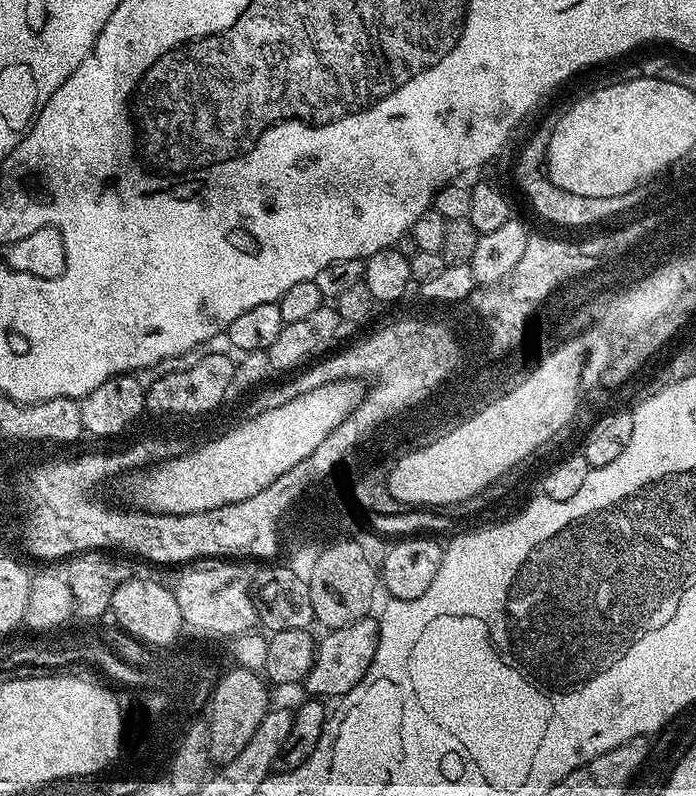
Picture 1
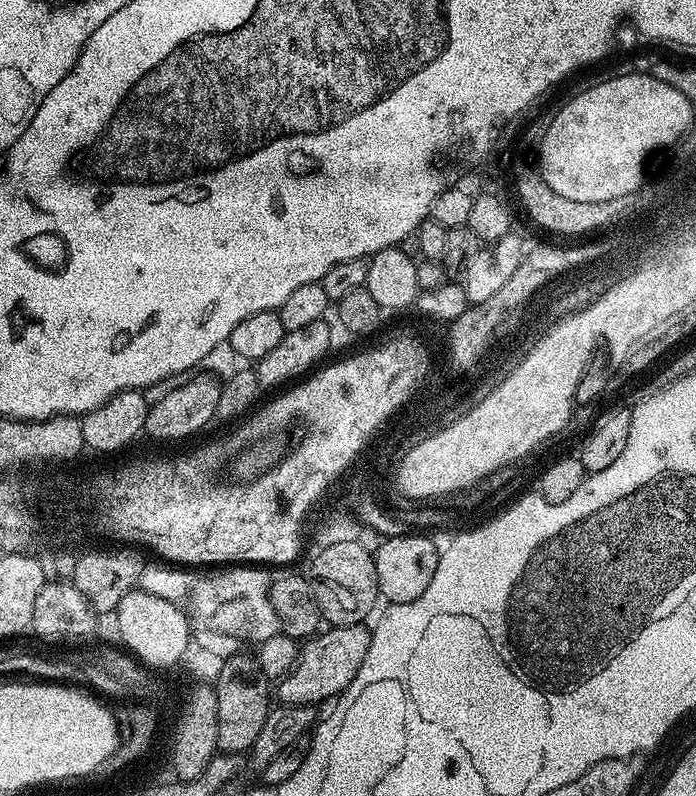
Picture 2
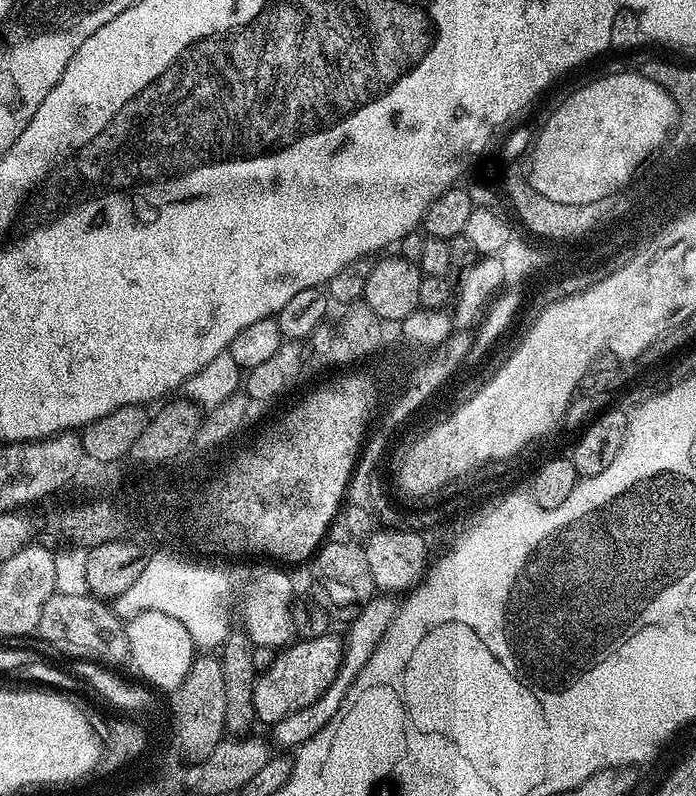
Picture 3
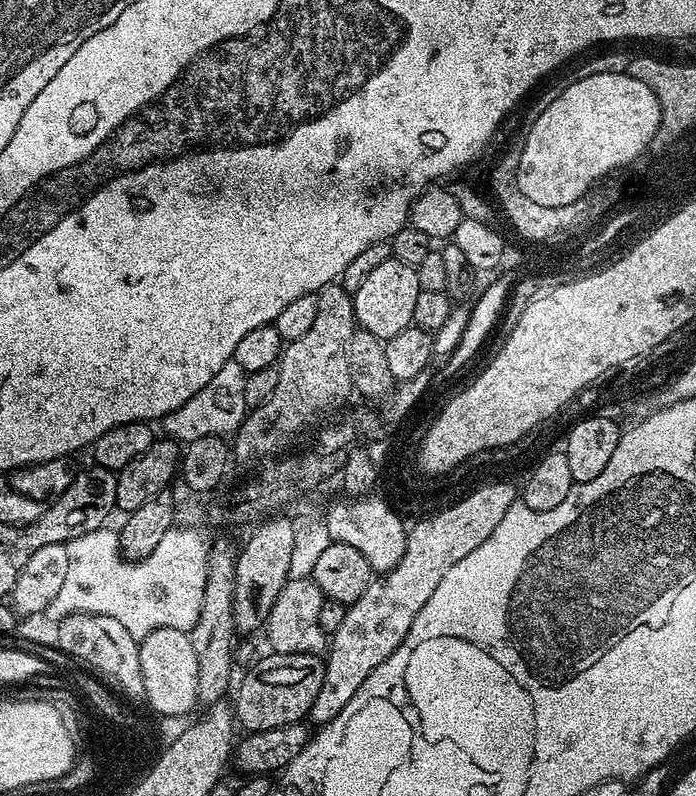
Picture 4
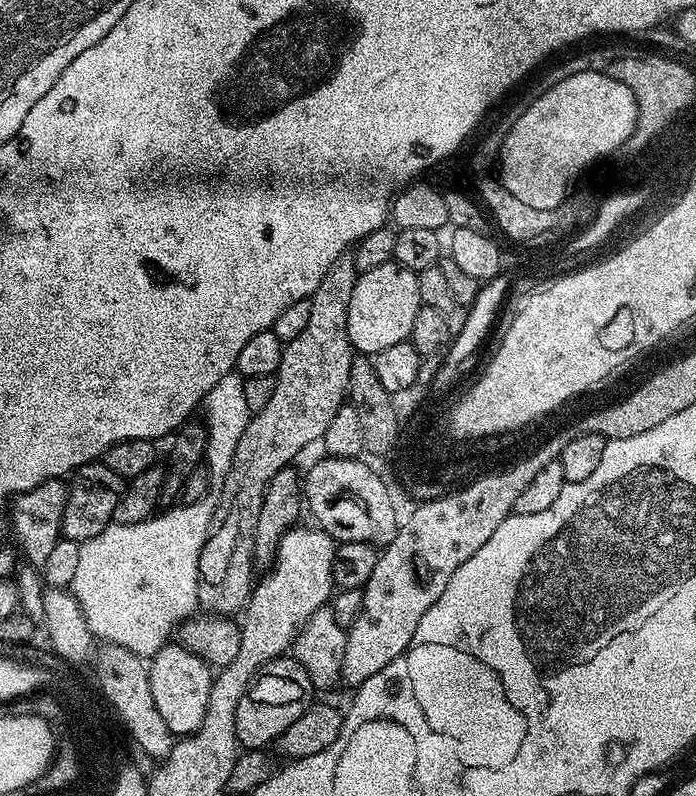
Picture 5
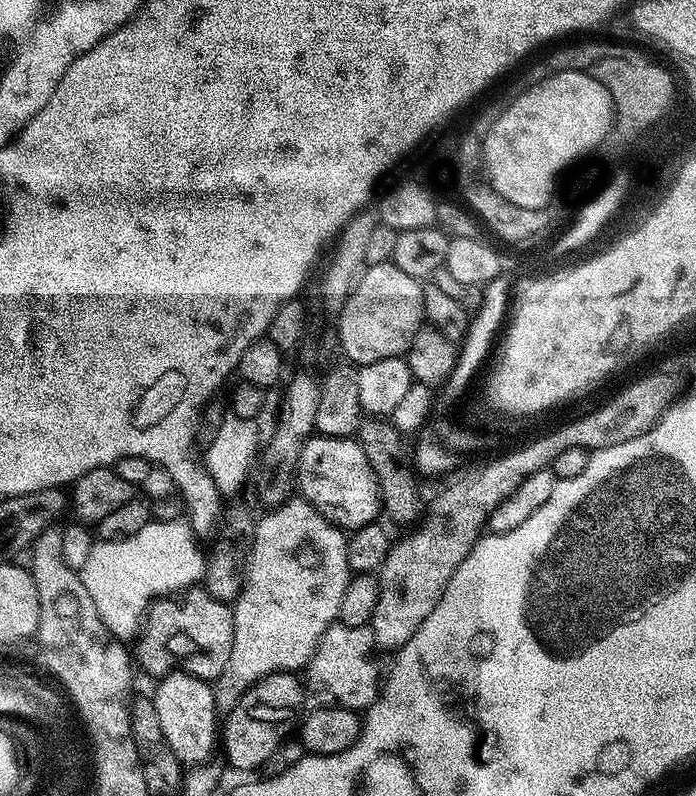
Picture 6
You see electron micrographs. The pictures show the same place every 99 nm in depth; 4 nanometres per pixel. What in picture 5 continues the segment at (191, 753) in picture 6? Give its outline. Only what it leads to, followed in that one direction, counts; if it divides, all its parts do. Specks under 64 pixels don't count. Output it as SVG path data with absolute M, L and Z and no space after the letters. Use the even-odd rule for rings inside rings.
M169 642L151 657L148 677L154 706L158 706L158 714L162 714L173 737L183 738L196 732L198 726L202 726L206 702L210 702L213 669L196 653L186 650L178 642Z

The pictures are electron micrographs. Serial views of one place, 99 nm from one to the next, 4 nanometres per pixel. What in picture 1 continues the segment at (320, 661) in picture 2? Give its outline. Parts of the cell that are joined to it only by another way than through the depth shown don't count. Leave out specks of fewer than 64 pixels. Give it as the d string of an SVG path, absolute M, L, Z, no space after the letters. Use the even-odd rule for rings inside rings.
M375 615L363 616L358 622L350 622L341 628L333 628L323 633L315 645L313 665L309 674L303 681L303 687L308 687L307 695L312 698L325 698L345 696L370 670L370 662L374 662L374 654L378 650L380 641L380 622Z

